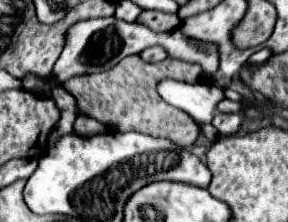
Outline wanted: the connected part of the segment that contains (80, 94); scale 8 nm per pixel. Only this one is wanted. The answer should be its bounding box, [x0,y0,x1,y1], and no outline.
[64,55,202,149]

